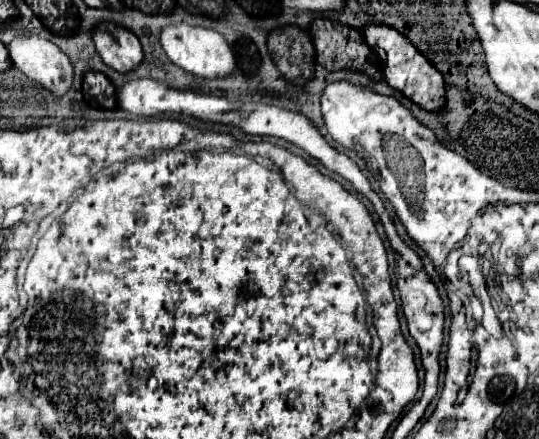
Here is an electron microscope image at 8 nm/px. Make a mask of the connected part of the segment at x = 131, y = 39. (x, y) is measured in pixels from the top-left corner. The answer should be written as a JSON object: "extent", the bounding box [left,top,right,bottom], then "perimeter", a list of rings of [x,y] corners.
{"extent":[94,26,142,74],"perimeter":[[[100,26],[94,30],[94,44],[102,60],[122,74],[134,70],[142,62],[142,46],[138,38],[122,26]]]}

